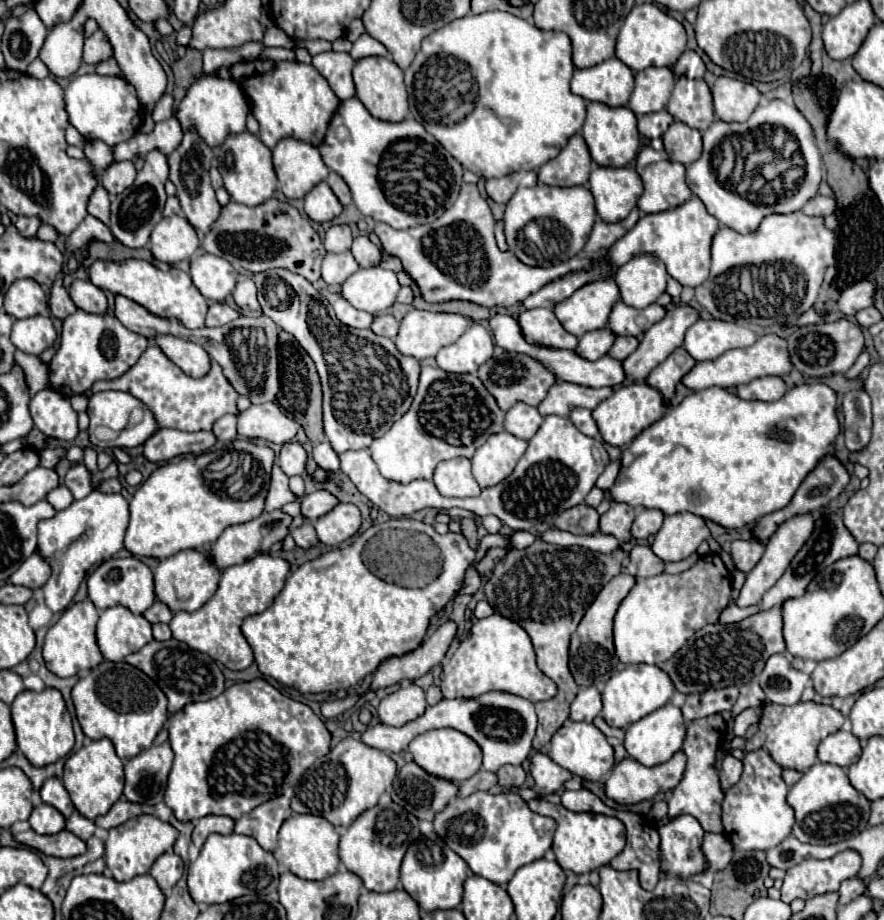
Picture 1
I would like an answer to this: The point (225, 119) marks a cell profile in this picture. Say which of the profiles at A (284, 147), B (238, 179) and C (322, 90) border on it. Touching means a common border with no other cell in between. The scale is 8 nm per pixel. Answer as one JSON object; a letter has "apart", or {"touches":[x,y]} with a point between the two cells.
{"A":"apart","B":{"touches":[228,135]},"C":{"touches":[243,91]}}

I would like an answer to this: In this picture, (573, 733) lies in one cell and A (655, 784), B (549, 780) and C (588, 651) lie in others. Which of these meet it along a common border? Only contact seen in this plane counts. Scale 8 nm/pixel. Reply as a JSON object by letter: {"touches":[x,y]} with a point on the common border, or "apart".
{"A":{"touches":[609,772]},"B":{"touches":[558,763]},"C":"apart"}

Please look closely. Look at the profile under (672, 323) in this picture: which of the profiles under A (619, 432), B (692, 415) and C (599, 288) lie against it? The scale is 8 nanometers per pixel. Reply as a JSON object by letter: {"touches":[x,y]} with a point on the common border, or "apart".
{"A":{"touches":[634,381]},"B":"apart","C":"apart"}

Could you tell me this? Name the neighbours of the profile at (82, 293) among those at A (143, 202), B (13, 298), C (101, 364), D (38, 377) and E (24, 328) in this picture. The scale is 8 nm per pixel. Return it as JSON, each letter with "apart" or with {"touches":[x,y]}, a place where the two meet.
{"A":"apart","B":"apart","C":{"touches":[92,312]},"D":"apart","E":"apart"}

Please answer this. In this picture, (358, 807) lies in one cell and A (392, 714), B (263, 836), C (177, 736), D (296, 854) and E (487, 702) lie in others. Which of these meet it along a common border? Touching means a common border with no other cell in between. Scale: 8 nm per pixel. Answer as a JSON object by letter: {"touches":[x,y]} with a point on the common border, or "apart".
{"A":"apart","B":{"touches":[289,804]},"C":{"touches":[309,766]},"D":{"touches":[317,814]},"E":{"touches":[373,746]}}

